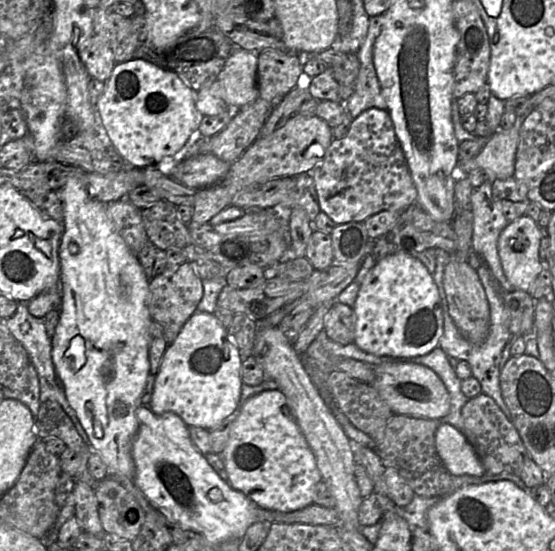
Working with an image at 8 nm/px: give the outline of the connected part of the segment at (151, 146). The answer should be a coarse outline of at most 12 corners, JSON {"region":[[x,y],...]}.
{"region":[[141,59],[116,64],[96,103],[136,168],[183,149],[197,92]]}

